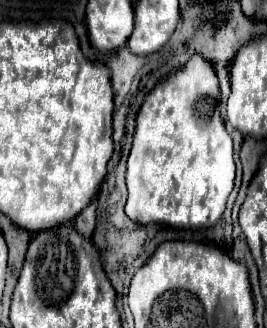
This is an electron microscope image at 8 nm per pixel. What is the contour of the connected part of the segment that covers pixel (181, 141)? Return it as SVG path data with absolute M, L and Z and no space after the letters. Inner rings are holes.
M200 54L192 56L180 72L164 78L152 88L146 96L140 112L136 116L136 132L132 150L128 156L126 184L128 184L128 204L126 214L138 224L168 224L174 228L210 228L224 214L228 196L234 188L234 156L232 156L232 138L224 130L220 108L216 106L210 114L198 114L198 100L208 98L220 100L220 82L208 60Z

